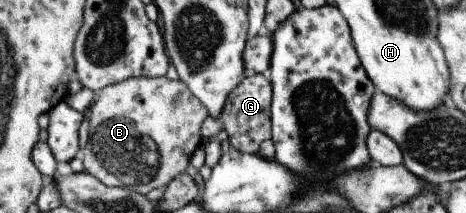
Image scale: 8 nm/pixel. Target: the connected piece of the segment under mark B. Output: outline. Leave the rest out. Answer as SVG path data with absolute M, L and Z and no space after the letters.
M131 77L123 82L106 86L96 91L88 113L91 122L91 140L83 149L85 171L99 178L110 187L131 188L139 194L149 194L151 190L166 188L167 184L181 174L192 171L191 156L199 148L202 140L202 126L210 116L209 108L191 92L190 86L180 78Z

